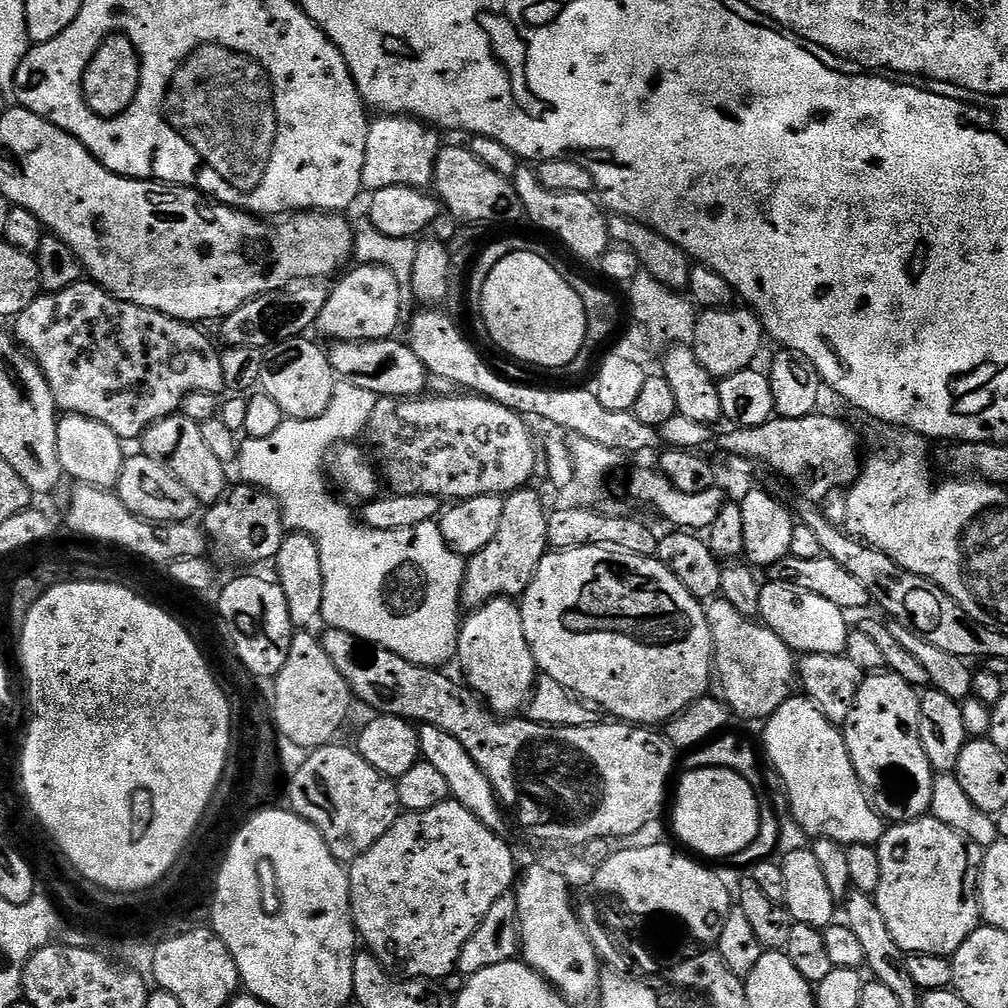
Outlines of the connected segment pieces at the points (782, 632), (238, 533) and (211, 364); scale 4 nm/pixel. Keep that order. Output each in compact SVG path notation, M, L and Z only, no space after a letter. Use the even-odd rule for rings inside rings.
M782 582L765 583L760 589L759 619L770 630L774 630L774 634L778 634L778 638L782 638L782 642L786 642L793 653L842 656L846 650L849 617L843 608L834 606L834 602L826 598L818 598L818 594L810 594L810 590L786 586Z
M243 482L237 483L237 485L237 488L236 485L229 487L224 497L205 511L208 513L205 514L204 520L202 519L202 527L215 547L217 544L230 559L237 560L240 564L260 564L263 560L275 561L286 535L284 519L280 513L280 503L262 488L254 488L251 484Z
M81 282L70 286L61 292L50 292L47 294L37 295L34 302L30 302L30 306L26 306L26 310L22 310L20 316L15 317L14 335L22 348L27 348L28 353L32 355L32 359L36 361L36 365L44 371L46 382L50 382L50 390L54 394L54 402L57 409L61 413L70 416L85 416L86 418L94 418L98 422L102 422L106 426L110 426L110 430L114 430L114 434L122 442L139 441L144 435L146 429L154 422L158 422L162 418L171 416L181 411L184 399L191 392L215 392L217 394L225 391L224 379L222 378L222 362L220 361L220 352L218 348L208 341L208 336L204 332L199 332L195 323L187 320L175 320L166 314L162 314L158 310L150 310L142 306L134 306L125 300L119 300L117 296L111 296L106 289L100 287L95 282Z

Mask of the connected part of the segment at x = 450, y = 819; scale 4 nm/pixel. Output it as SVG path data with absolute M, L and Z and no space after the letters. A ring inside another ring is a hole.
M451 798L442 806L434 806L434 810L404 812L397 816L394 826L390 826L390 830L386 830L386 834L382 834L382 838L378 838L378 842L374 842L374 846L370 846L370 850L366 850L366 854L351 861L350 867L347 869L348 889L352 895L352 922L356 926L363 947L376 957L383 968L387 968L389 972L400 978L440 982L445 979L443 976L453 975L456 972L458 958L462 954L462 946L466 946L470 934L474 934L474 930L478 930L482 918L486 918L486 914L490 914L490 906L494 906L494 902L498 902L498 898L509 895L510 889L517 883L516 860L512 857L511 846L503 840L504 838L501 833L493 832L485 824L478 822L478 818L474 818L474 814L470 814L470 810L466 810L466 806L462 806L457 800Z

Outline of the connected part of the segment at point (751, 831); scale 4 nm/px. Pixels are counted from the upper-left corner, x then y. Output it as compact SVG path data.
M693 768L685 773L680 781L675 781L674 799L670 804L672 828L677 838L685 844L683 847L693 848L688 849L693 853L701 852L696 853L701 857L730 858L738 854L738 850L746 850L746 846L758 838L762 803L750 782L746 782L742 774L734 774L734 770L725 768Z

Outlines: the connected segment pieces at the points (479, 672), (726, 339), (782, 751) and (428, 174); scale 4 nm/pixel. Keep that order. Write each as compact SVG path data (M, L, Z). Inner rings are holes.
M497 598L481 608L469 611L460 626L460 639L456 641L456 656L460 660L460 668L464 671L463 679L469 688L484 701L495 715L501 718L512 718L516 712L525 707L532 688L536 684L538 669L536 659L530 650L530 642L526 642L526 630L522 630L522 614L520 605L512 598Z
M744 306L736 307L709 308L701 311L696 318L690 346L698 362L702 362L704 369L717 378L738 374L753 367L757 363L755 360L760 352L760 343L766 340L764 327L755 312Z
M793 694L786 702L782 702L782 706L778 706L778 710L774 710L774 714L768 717L763 728L763 755L767 763L769 760L773 770L780 775L780 780L784 783L784 792L788 795L788 804L792 807L792 816L808 838L833 840L845 846L879 845L886 831L886 822L872 809L872 803L858 782L858 774L854 774L843 731L828 721L826 714L818 710L816 703L803 694Z
M384 114L376 119L368 125L366 162L362 166L364 188L369 193L386 190L386 186L427 189L436 179L436 156L442 147L441 133L429 130L424 121L411 116Z

